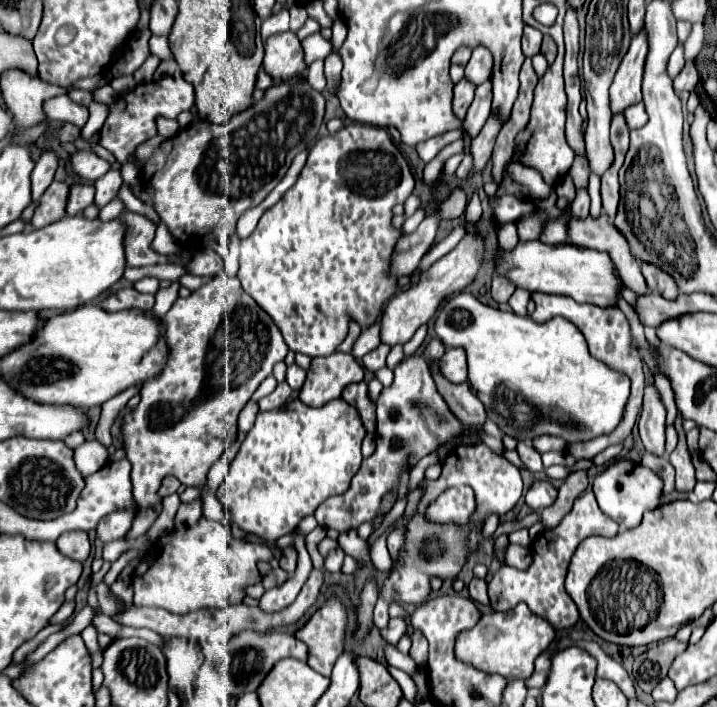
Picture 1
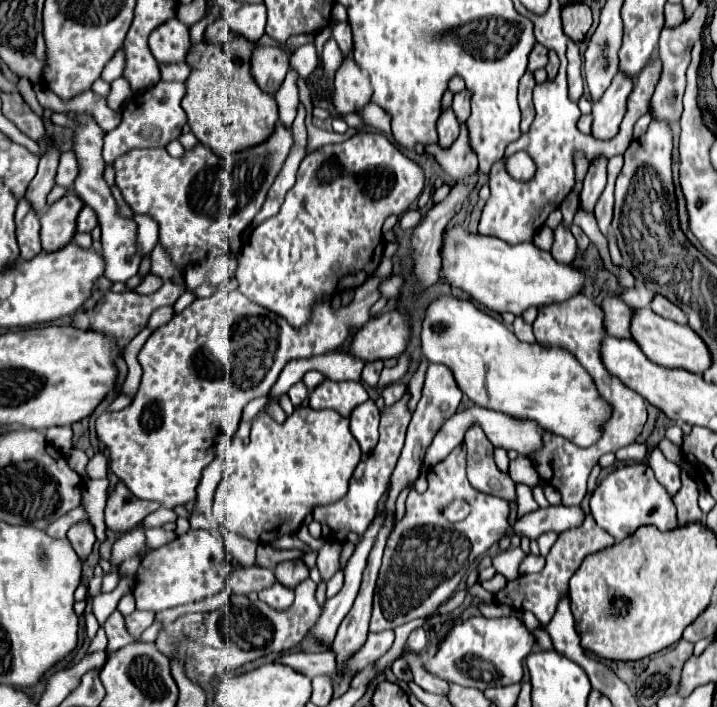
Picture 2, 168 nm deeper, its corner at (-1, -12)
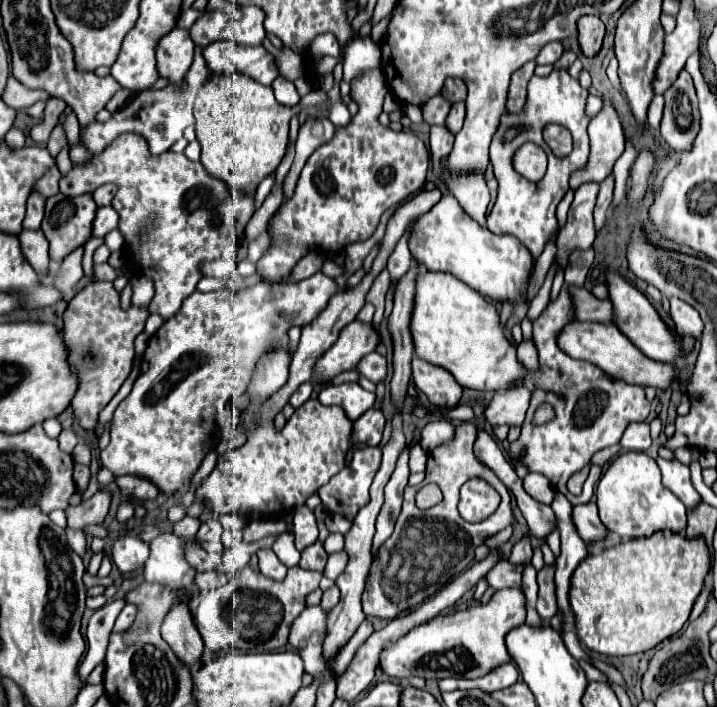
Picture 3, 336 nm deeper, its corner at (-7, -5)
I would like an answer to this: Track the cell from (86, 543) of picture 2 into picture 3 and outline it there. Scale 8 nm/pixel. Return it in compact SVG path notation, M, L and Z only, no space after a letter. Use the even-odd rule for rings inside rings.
M97 491L91 499L81 501L77 507L69 507L67 511L67 525L71 529L83 531L89 525L101 525L109 511L109 493Z

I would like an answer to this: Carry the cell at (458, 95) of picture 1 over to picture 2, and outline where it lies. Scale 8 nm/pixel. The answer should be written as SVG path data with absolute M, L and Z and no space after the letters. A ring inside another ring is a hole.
M447 108L439 116L439 120L437 120L437 134L439 134L439 142L437 144L441 148L449 148L457 140L457 136L459 136L459 122L457 122L457 118L455 118L451 108Z

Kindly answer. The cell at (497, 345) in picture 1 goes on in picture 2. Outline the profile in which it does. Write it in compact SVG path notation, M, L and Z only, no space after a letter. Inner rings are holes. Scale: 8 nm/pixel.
M439 296L433 300L427 306L421 324L421 346L423 356L429 362L445 364L453 372L459 390L477 406L499 410L515 418L531 418L539 424L539 428L569 438L577 446L595 444L601 436L603 422L611 416L611 408L601 400L595 384L591 382L591 376L581 368L575 356L561 348L541 348L539 344L529 346L519 342L505 324L475 308L475 304L469 300L459 300L453 296Z

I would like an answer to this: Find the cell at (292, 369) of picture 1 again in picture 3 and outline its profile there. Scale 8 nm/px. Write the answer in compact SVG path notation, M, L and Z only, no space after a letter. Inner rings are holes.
M307 381L307 383L301 383L299 387L297 387L297 391L291 395L291 399L289 399L289 403L297 409L297 407L301 407L309 397L311 397L311 393L313 393L313 383L311 381Z

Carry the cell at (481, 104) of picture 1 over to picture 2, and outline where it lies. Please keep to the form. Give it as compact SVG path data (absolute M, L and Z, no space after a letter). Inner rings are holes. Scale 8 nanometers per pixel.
M465 124L461 126L459 138L455 140L455 144L449 150L439 148L437 144L427 144L425 152L435 156L435 160L445 170L445 174L455 182L477 172L477 156L469 146L469 134L467 134Z

